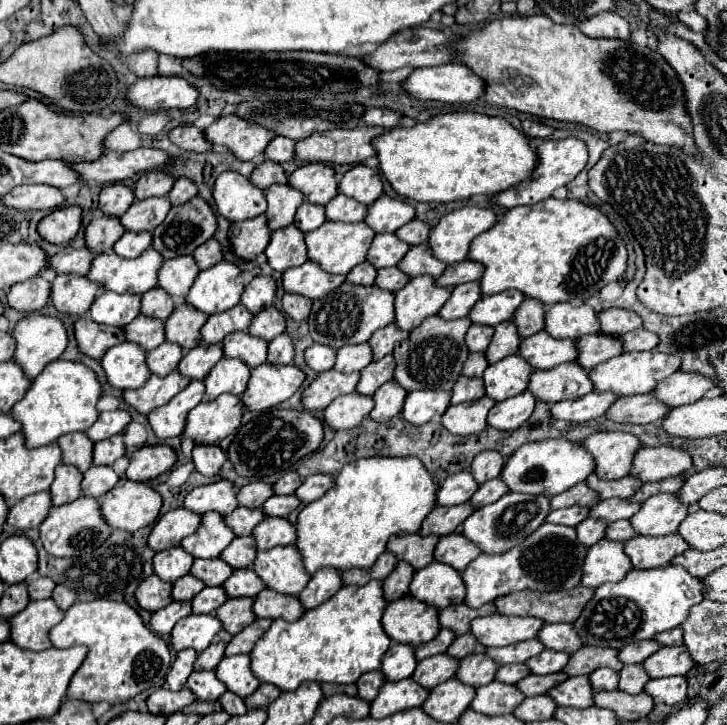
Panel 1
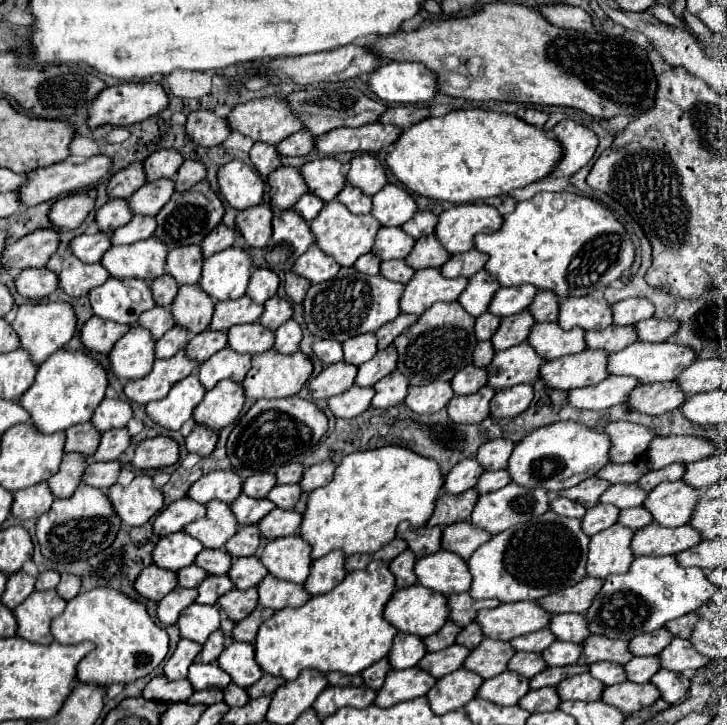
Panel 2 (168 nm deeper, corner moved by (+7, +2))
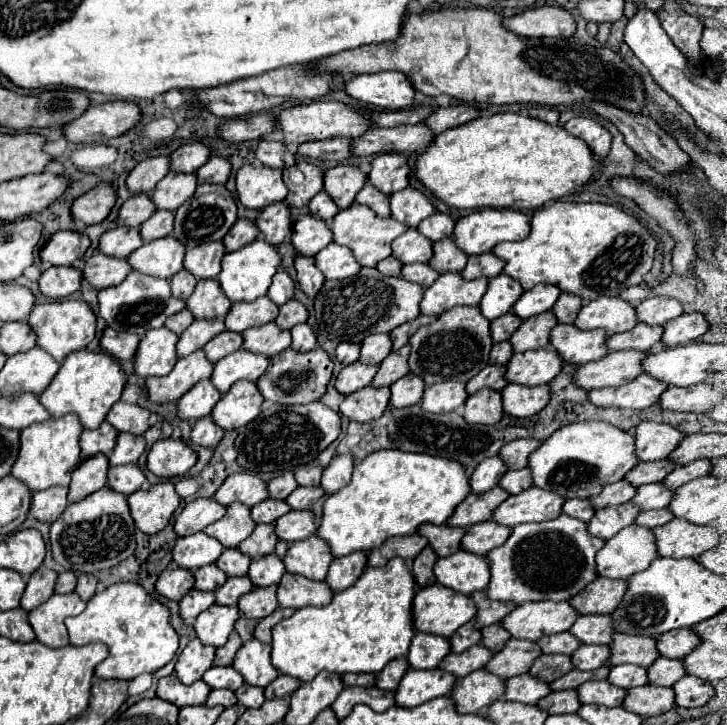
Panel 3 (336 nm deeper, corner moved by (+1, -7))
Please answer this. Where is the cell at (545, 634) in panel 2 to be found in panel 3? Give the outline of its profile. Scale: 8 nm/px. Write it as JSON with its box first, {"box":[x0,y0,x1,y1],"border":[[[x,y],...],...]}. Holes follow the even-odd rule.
{"box":[538,632,582,654],"border":[[[560,632],[540,638],[538,646],[544,654],[572,654],[574,650],[578,650],[578,646],[582,646],[582,642],[570,632]]]}

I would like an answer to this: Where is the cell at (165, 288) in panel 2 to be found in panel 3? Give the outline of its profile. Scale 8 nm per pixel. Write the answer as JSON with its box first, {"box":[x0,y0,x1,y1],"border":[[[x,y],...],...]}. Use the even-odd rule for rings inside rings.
{"box":[172,270,198,300],"border":[[[182,270],[182,272],[178,272],[178,274],[172,278],[172,294],[174,294],[176,298],[186,300],[186,298],[194,292],[196,282],[198,282],[198,280],[196,280],[190,272]]]}

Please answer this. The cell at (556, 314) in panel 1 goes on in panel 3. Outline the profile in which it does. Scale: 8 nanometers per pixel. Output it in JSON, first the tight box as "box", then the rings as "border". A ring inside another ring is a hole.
{"box":[576,296,638,336],"border":[[[600,296],[598,300],[592,300],[582,306],[576,322],[580,330],[594,330],[604,328],[610,336],[618,332],[632,330],[638,324],[634,306],[630,306],[626,300],[618,296]]]}

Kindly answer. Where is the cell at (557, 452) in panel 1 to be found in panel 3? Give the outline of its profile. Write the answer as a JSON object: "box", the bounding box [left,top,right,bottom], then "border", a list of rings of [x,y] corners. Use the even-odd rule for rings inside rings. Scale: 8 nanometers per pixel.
{"box":[528,422,638,498],"border":[[[574,422],[560,428],[548,440],[544,440],[542,446],[530,456],[528,468],[532,470],[534,486],[538,488],[558,492],[564,498],[570,498],[570,492],[572,492],[572,498],[592,498],[592,496],[598,496],[598,492],[602,492],[606,484],[622,480],[636,464],[638,464],[638,458],[634,456],[634,436],[630,432],[614,428],[612,424],[606,424],[606,422]]]}

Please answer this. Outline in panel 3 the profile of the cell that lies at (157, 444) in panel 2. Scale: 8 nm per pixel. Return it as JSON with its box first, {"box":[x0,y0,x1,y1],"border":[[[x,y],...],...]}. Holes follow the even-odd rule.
{"box":[148,438,196,478],"border":[[[164,438],[150,448],[148,470],[160,478],[176,478],[184,476],[196,464],[196,460],[196,452],[184,440]]]}

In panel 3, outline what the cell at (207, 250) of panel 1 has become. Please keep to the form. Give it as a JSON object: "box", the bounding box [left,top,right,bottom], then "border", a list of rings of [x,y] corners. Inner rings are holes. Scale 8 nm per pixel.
{"box":[224,218,260,252],"border":[[[238,218],[236,224],[230,228],[230,232],[224,236],[224,244],[226,244],[226,252],[234,252],[240,250],[242,246],[250,244],[252,240],[256,240],[260,236],[258,226],[254,224],[254,220],[248,218]]]}

